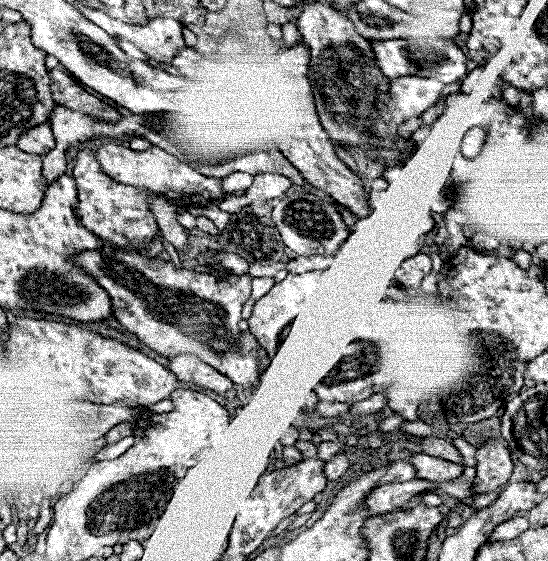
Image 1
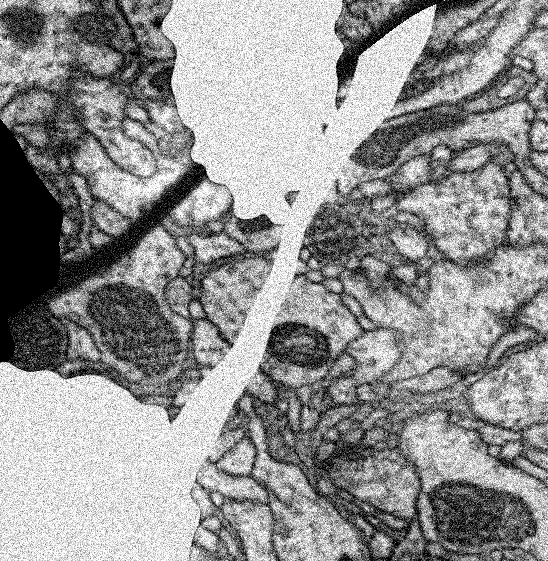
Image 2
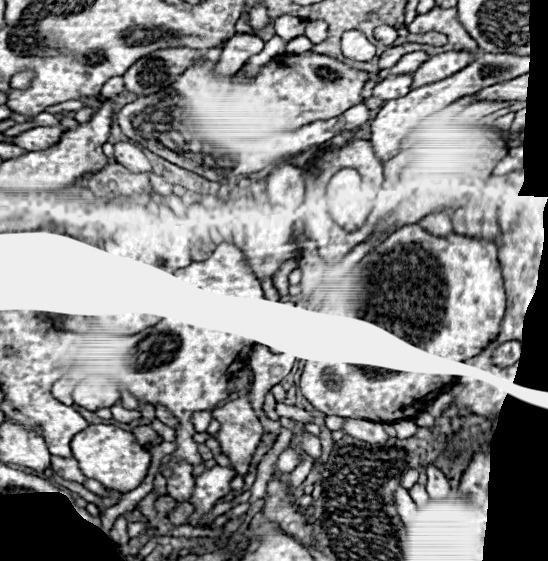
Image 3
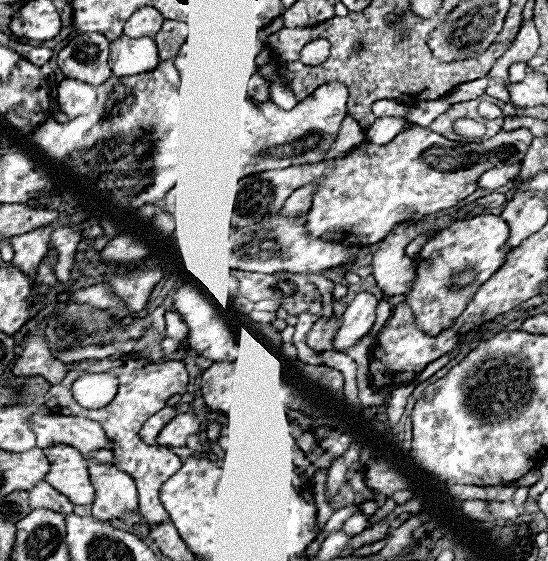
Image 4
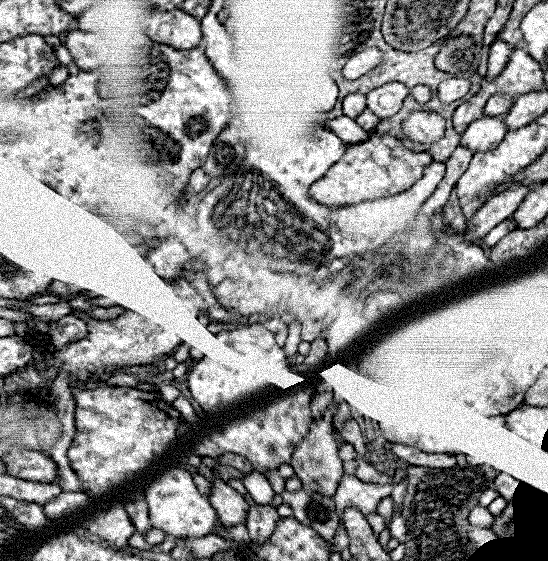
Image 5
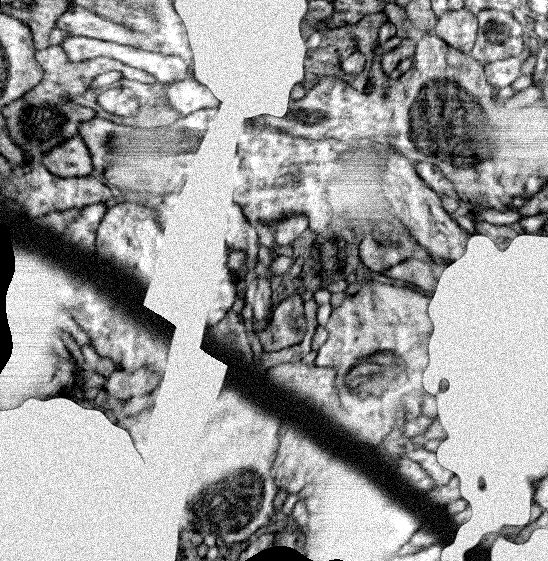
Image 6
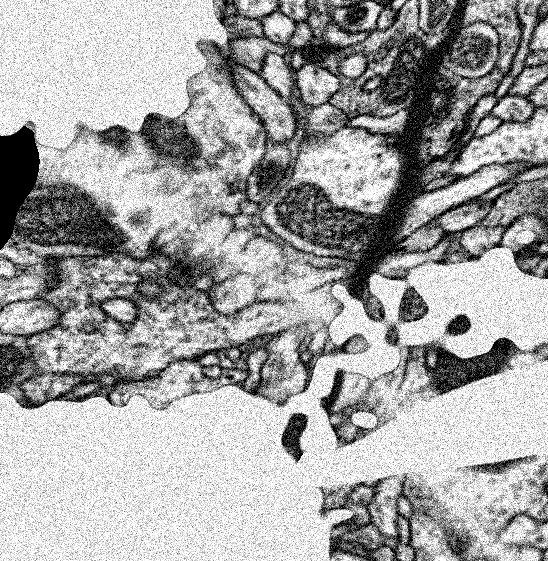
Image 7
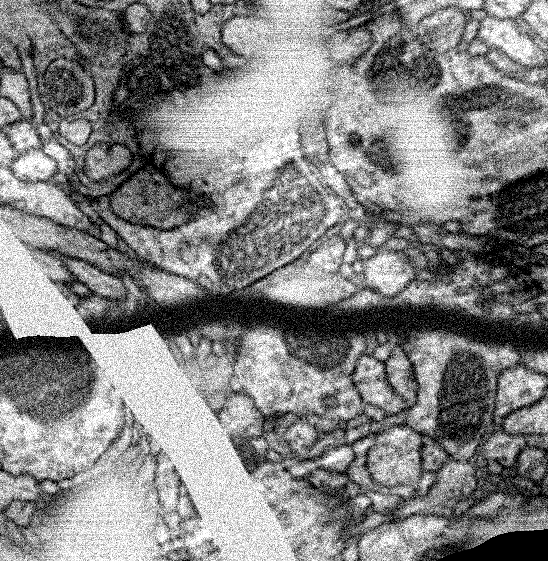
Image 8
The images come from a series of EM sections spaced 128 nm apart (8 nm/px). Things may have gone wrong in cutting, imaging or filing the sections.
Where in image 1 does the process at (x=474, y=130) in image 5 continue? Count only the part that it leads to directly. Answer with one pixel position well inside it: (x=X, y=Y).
(x=156, y=171)

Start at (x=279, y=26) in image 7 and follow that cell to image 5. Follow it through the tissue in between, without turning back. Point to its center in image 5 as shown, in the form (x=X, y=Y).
(x=284, y=158)

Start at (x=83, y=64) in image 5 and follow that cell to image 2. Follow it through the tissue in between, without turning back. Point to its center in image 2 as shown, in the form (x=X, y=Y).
(x=171, y=117)

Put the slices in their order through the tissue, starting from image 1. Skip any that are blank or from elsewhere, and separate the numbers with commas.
1, 2, 6, 4, 3, 5, 8, 7

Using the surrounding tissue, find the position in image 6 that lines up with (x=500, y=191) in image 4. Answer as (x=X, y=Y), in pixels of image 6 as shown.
(x=109, y=183)

